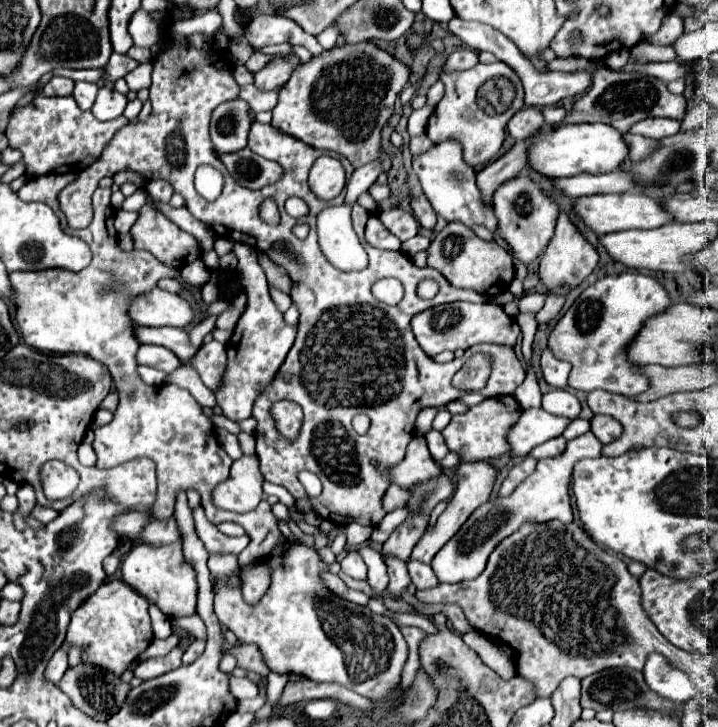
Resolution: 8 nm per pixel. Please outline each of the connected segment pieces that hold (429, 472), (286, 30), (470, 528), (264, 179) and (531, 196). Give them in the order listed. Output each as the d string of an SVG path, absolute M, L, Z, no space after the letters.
M415 436L409 442L405 460L401 460L401 464L397 464L397 468L389 468L391 484L399 484L399 486L411 486L425 478L429 480L435 474L441 474L441 470L433 462L423 436Z
M257 16L245 28L245 38L253 48L263 48L267 44L299 44L311 54L321 54L323 48L317 44L315 36L303 32L293 20L285 16Z
M585 432L583 436L567 442L567 448L561 456L555 458L545 458L537 462L537 468L533 474L529 474L507 498L501 498L499 494L495 498L489 498L485 504L481 504L473 516L459 528L457 536L449 540L433 558L431 568L439 580L475 580L483 570L489 560L489 554L497 548L501 540L517 532L521 524L525 522L549 522L549 520L561 520L561 522L571 522L573 520L573 510L569 504L569 482L571 482L571 470L575 462L581 458L597 458L601 456L601 442L591 434Z
M249 148L233 154L219 154L219 160L229 170L229 174L241 184L251 190L259 190L267 184L273 184L281 176L281 166L257 156Z
M513 178L501 184L493 196L493 208L497 216L497 234L511 248L511 254L523 262L531 264L549 244L553 236L553 228L559 216L557 204L545 196L529 178Z

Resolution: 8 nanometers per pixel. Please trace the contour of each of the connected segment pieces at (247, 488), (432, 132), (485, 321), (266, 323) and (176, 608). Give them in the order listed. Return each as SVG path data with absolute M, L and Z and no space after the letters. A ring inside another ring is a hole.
M241 456L231 466L231 476L213 492L213 502L225 510L246 513L254 510L263 496L263 476L257 456Z
M495 62L495 64L477 64L473 70L465 70L465 72L453 72L453 74L441 74L441 82L445 84L445 94L441 98L441 102L435 106L429 124L427 124L427 136L431 138L431 142L443 142L443 140L457 140L463 146L463 160L469 166L483 166L487 164L501 148L503 140L505 140L505 126L509 122L509 118L523 108L523 88L521 82L517 78L517 74L503 62ZM495 76L505 76L515 84L515 100L509 106L507 112L499 114L499 116L487 116L479 106L477 106L477 90L483 82L487 82L489 78Z
M453 302L453 304L441 304L437 308L429 308L425 312L419 312L411 320L411 330L421 346L421 350L427 356L437 356L443 350L467 350L469 346L489 342L489 344L507 344L515 346L519 332L519 326L515 318L509 318L501 306L493 304L471 304L471 302Z
M235 244L233 252L239 260L237 272L239 272L239 280L247 292L247 308L245 308L243 316L239 318L237 328L233 330L235 334L227 342L227 348L229 348L227 350L227 368L223 372L221 388L215 390L215 398L217 398L217 406L223 410L223 416L239 422L239 420L251 416L251 408L253 408L257 396L269 386L269 380L273 380L279 366L283 364L283 360L295 340L295 326L285 324L283 314L275 308L275 304L269 296L265 272L257 262L255 250L249 248L247 244Z
M133 544L131 552L123 556L121 574L123 574L123 582L127 582L135 592L145 596L151 604L155 604L167 618L173 620L173 618L195 614L197 580L193 568L183 558L181 544L169 544L163 548Z

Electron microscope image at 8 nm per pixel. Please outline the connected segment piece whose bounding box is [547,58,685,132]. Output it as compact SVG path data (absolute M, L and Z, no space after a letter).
M565 58L555 60L547 64L549 71L587 72L591 76L591 88L585 92L581 100L575 102L563 124L581 124L581 122L603 122L613 128L619 128L619 132L627 132L631 124L645 120L645 118L671 118L671 120L683 120L685 118L685 98L675 96L667 92L665 82L657 80L647 74L635 74L635 72L615 72L605 64L595 64L585 58Z

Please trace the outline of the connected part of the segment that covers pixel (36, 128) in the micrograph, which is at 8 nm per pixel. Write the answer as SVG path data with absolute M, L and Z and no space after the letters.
M37 94L27 106L15 106L11 110L5 134L9 138L9 146L23 152L27 176L37 178L51 172L79 174L99 158L101 150L113 138L113 134L128 123L129 120L123 115L109 122L101 122L91 112L79 110L73 96L47 98L43 94Z

